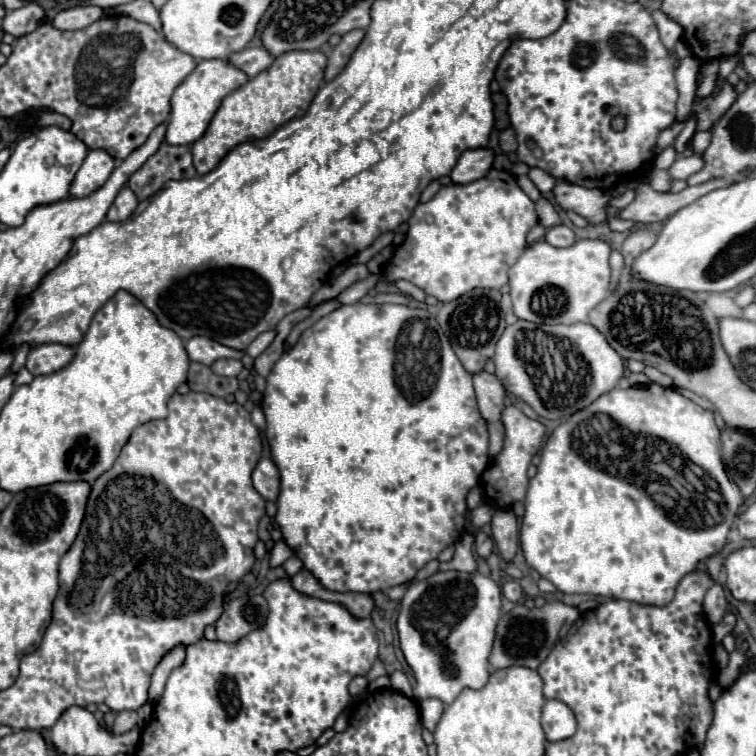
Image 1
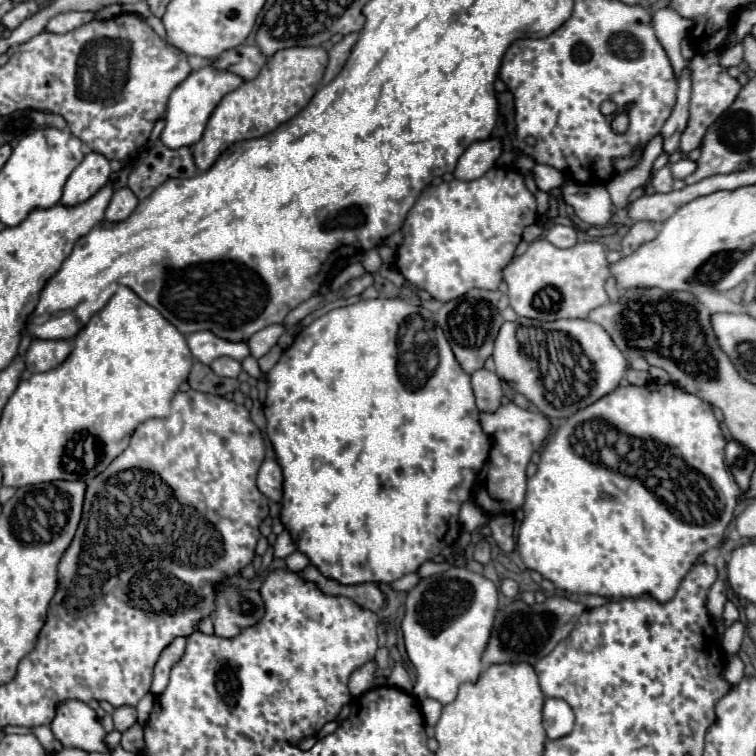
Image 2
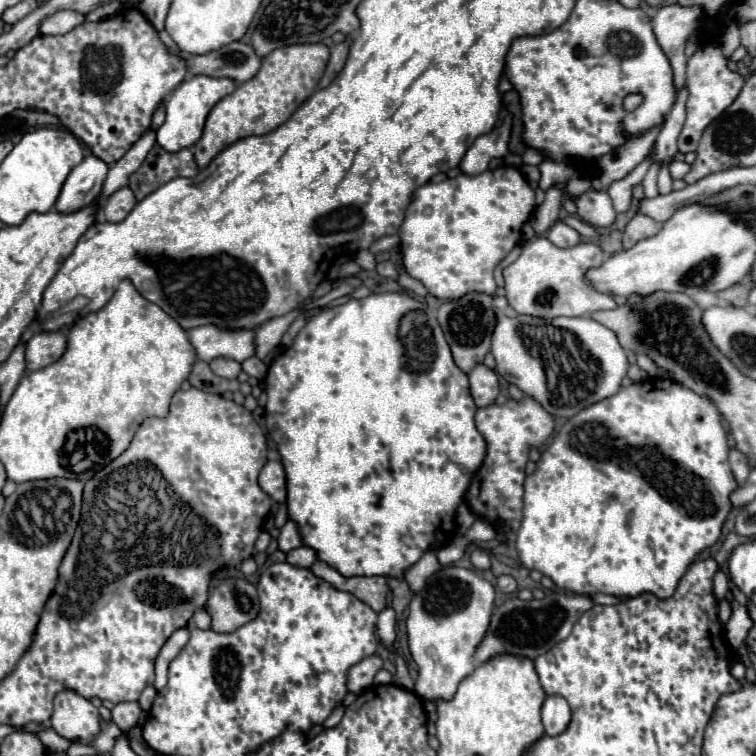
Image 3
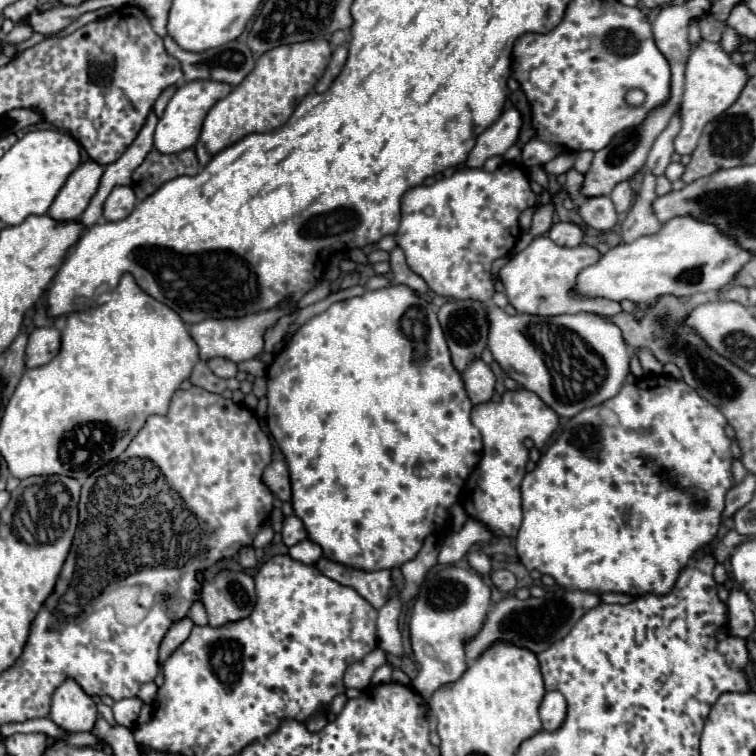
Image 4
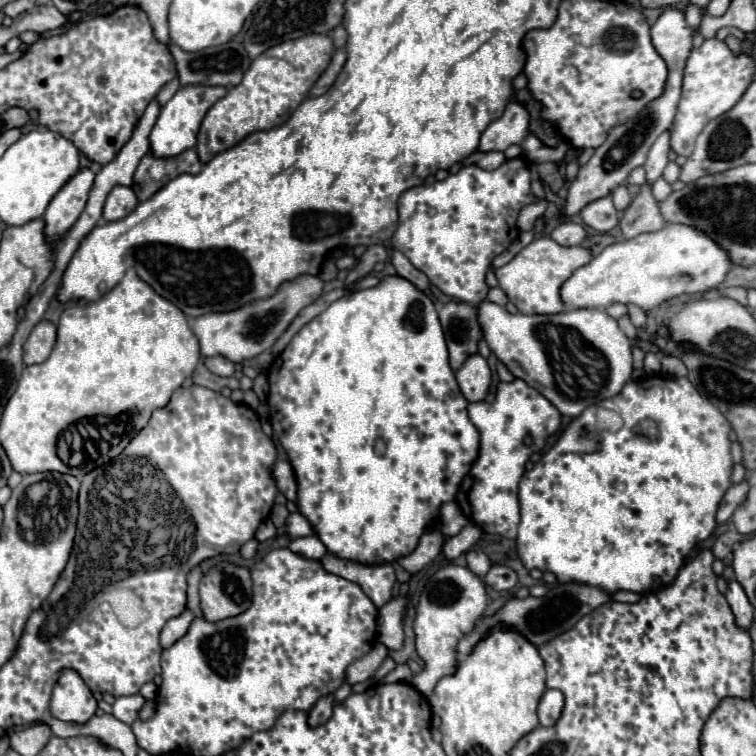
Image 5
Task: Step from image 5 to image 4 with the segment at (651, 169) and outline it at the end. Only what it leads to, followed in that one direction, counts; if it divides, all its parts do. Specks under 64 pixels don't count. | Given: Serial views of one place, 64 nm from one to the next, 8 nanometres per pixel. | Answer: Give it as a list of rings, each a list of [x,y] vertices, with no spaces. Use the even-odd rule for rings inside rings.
[[[680,110],[674,112],[670,124],[666,126],[666,130],[656,138],[650,154],[648,154],[648,160],[646,160],[646,168],[650,172],[654,172],[656,176],[664,174],[666,166],[672,162],[672,154],[674,154],[674,138],[678,136],[680,132]]]

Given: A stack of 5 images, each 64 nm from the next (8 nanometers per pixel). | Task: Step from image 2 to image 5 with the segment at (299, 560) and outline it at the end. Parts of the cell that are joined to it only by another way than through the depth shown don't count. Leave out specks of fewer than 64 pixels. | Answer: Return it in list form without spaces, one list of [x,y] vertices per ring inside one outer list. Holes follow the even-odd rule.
[[[306,536],[306,538],[296,538],[290,542],[290,550],[294,554],[300,554],[308,560],[320,560],[326,554],[324,544],[318,540],[318,536]]]

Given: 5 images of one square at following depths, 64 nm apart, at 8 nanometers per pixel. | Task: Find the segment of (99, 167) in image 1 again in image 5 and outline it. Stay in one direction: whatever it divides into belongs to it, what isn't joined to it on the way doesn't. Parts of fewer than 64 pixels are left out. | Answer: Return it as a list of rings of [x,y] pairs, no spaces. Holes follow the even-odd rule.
[[[80,168],[48,204],[44,212],[44,222],[46,222],[46,236],[50,240],[66,234],[78,220],[78,216],[86,206],[88,194],[94,186],[94,178],[96,174],[90,168]]]

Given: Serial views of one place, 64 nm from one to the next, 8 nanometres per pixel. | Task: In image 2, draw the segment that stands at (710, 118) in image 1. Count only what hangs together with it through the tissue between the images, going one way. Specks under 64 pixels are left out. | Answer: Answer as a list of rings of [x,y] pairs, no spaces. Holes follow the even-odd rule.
[[[708,52],[708,54],[704,54],[704,56],[694,56],[694,58],[690,60],[690,70],[692,70],[690,122],[688,122],[686,130],[684,130],[684,134],[680,136],[680,150],[686,152],[686,154],[688,154],[690,150],[694,150],[694,148],[702,142],[702,138],[704,138],[706,130],[712,126],[712,122],[736,100],[736,96],[738,96],[738,92],[740,92],[738,80],[730,78],[728,72],[726,72],[724,68],[720,68],[718,58],[720,58],[718,54]]]

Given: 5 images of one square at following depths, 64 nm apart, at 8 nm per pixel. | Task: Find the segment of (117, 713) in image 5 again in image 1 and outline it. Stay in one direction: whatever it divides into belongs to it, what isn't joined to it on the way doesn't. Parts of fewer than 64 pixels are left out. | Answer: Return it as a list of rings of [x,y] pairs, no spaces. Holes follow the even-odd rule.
[[[118,712],[116,722],[112,726],[112,732],[114,734],[124,734],[124,732],[130,732],[136,724],[138,724],[138,714],[136,712]]]

